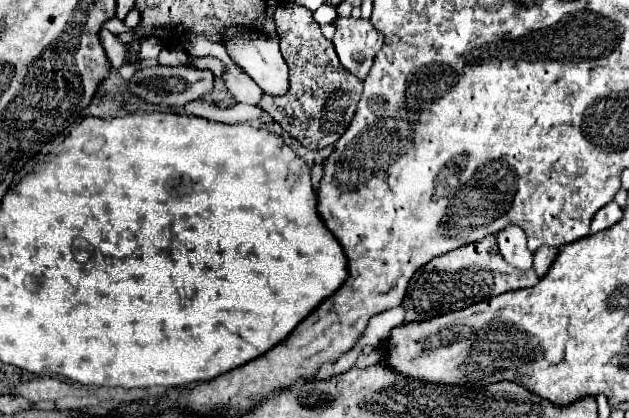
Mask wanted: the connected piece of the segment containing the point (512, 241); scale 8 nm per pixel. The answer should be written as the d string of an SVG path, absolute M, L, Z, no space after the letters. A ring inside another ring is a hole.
M508 225L498 235L498 247L506 263L516 269L530 269L532 267L532 253L526 247L526 235L516 225Z

